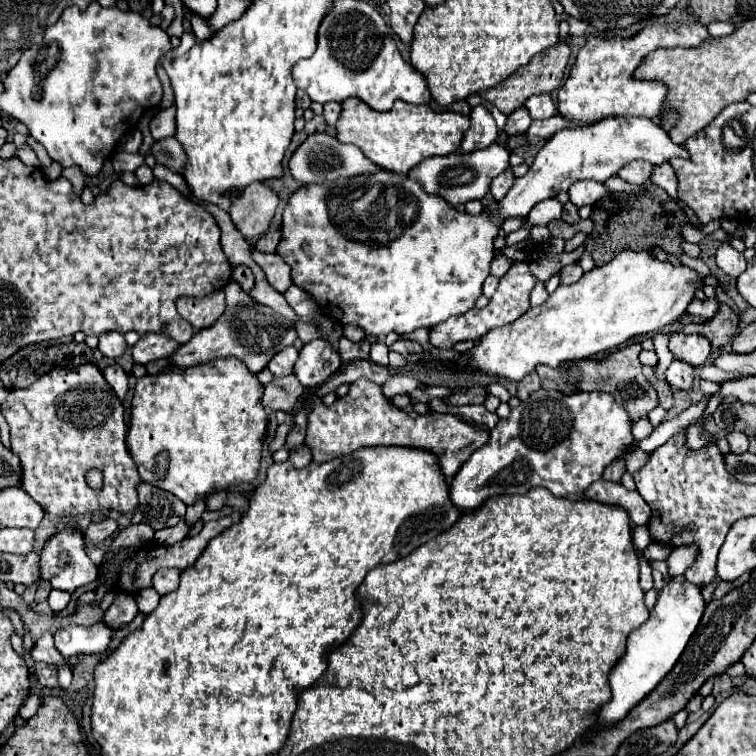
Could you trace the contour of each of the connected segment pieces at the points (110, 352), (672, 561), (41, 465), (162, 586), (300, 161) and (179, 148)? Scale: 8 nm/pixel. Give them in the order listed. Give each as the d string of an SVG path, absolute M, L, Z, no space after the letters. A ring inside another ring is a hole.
M103 333L99 337L99 351L105 355L105 357L111 357L111 359L119 359L123 355L123 351L127 349L127 343L123 339L121 333Z
M695 545L675 547L665 561L668 566L669 578L683 575L695 563L695 557L699 557L699 551L695 549Z
M83 365L75 371L69 369L53 369L39 377L31 387L27 389L15 389L9 391L9 397L1 405L1 413L5 421L9 423L11 429L11 451L21 459L21 487L51 515L59 517L77 517L83 513L93 513L93 511L119 511L119 513L129 513L137 507L137 487L141 483L137 467L127 453L125 447L125 411L115 397L115 391L111 385L107 385L107 379L103 377L101 369L97 365ZM69 391L79 391L75 395L77 399L87 397L91 399L95 395L93 403L65 403ZM97 467L105 475L105 487L103 493L95 493L93 489L87 487L85 483L85 473L87 469Z
M159 569L153 577L153 587L159 595L175 591L179 587L179 571L177 569Z
M313 133L309 135L293 153L293 157L289 159L289 171L291 177L299 183L299 185L311 185L311 183L325 183L325 181L337 181L341 177L357 177L357 175L373 175L377 171L383 171L383 167L371 163L363 151L355 145L347 145L347 143L339 143L337 137L327 135L327 133Z
M165 137L153 143L151 147L151 155L155 157L155 161L163 167L167 167L173 173L183 173L185 171L185 163L187 163L187 153L183 149L183 145L177 141L177 137Z

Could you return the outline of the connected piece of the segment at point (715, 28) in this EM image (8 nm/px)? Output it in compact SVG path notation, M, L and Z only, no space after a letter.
M711 21L711 25L707 25L711 37L723 37L723 35L729 35L733 33L733 25L731 23L723 23L723 21Z

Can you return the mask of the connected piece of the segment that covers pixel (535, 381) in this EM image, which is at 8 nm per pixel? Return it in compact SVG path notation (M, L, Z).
M531 371L527 377L523 377L523 381L519 381L519 389L517 389L517 397L521 401L525 401L531 393L535 393L537 389L541 387L541 381L539 381L539 375L535 371Z

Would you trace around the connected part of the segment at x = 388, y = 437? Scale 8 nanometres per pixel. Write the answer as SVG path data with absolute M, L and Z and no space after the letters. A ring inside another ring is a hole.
M361 377L349 385L349 393L339 397L331 407L327 407L319 395L305 401L307 411L307 435L305 445L311 449L313 463L325 463L327 459L349 455L359 447L377 445L399 445L429 451L437 457L441 473L449 479L459 467L471 457L471 453L489 441L489 433L479 429L475 423L461 421L451 413L431 413L423 417L409 417L403 409L395 407L385 395L381 385Z

